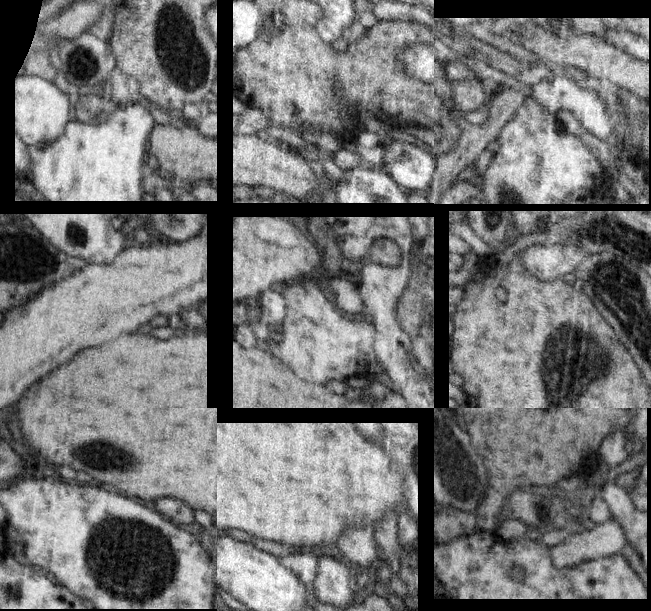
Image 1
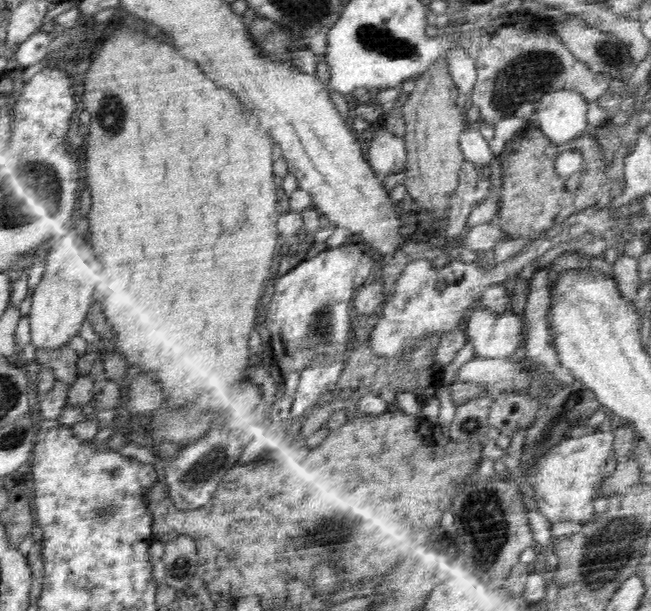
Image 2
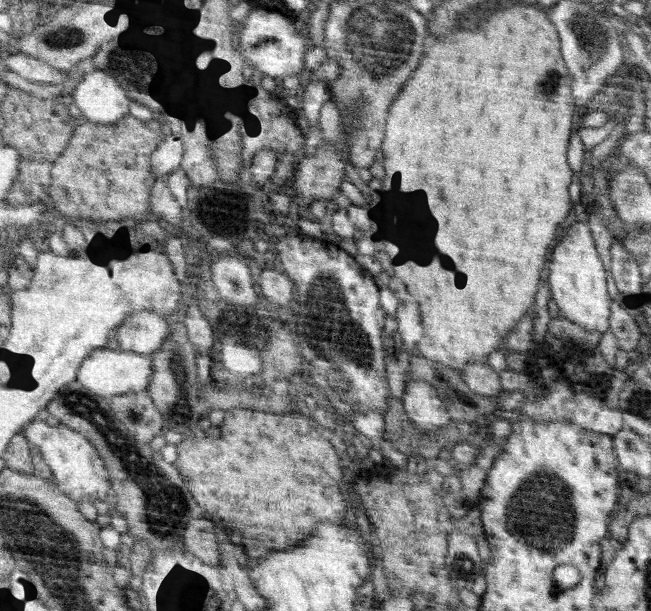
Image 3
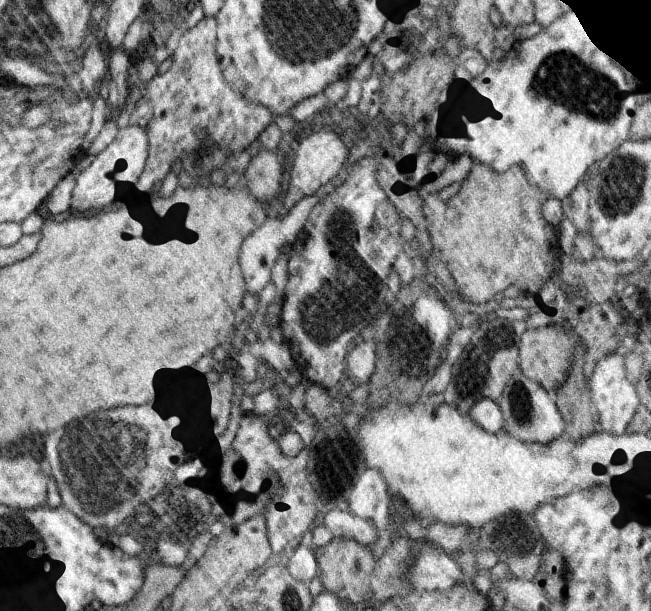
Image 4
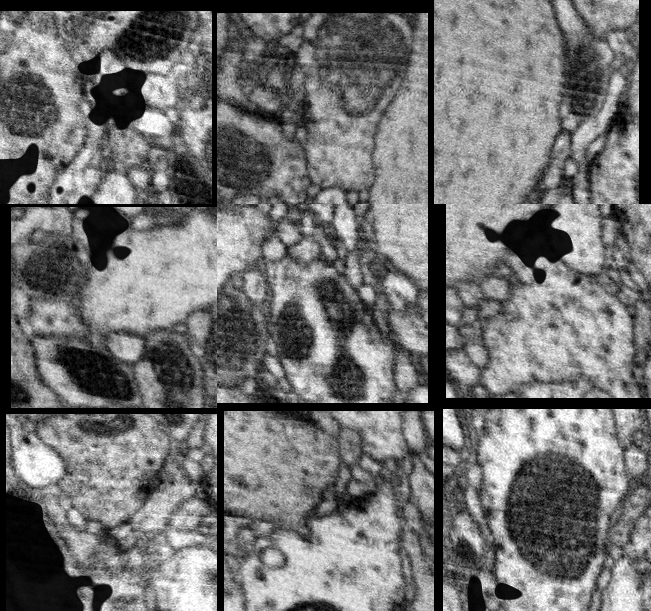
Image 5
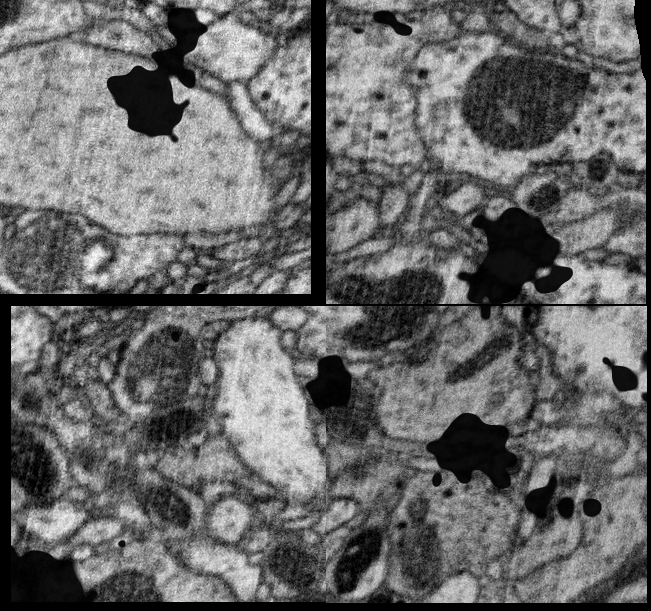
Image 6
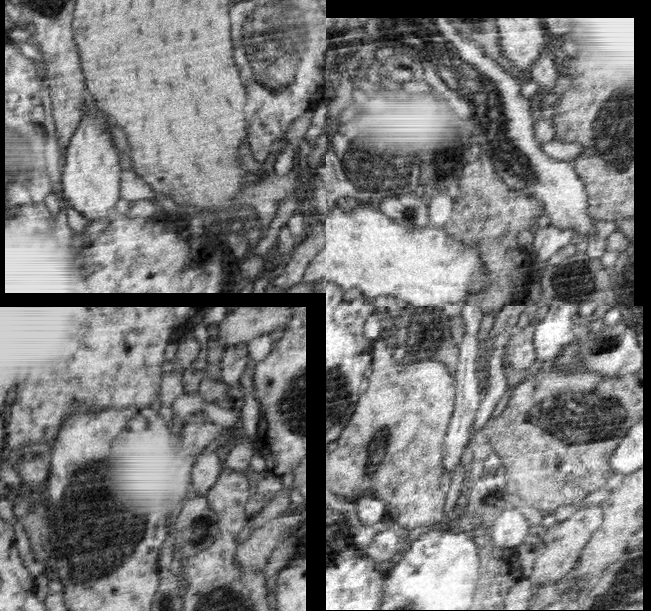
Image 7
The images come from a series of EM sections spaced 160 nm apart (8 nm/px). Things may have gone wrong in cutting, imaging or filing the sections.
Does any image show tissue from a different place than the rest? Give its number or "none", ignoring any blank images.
none

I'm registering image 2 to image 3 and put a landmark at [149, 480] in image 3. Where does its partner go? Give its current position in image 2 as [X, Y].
[506, 485]

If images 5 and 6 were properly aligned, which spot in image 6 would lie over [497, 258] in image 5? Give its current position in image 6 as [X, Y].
[280, 128]

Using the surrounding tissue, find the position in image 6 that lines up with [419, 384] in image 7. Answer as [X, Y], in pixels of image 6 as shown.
[394, 411]

